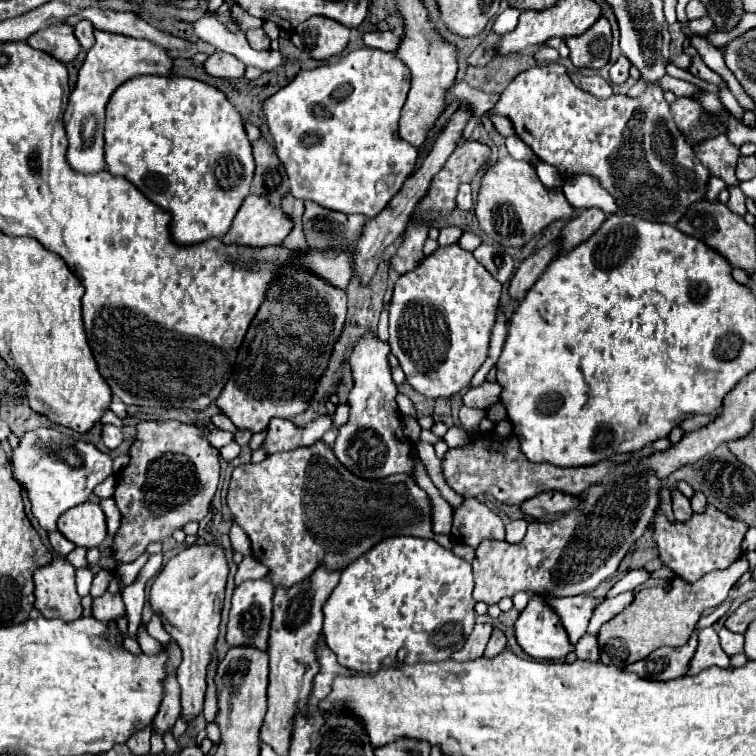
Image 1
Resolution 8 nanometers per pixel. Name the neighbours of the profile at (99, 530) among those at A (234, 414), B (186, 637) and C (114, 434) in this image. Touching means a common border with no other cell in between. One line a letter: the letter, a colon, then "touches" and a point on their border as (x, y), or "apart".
A: apart
B: apart
C: apart

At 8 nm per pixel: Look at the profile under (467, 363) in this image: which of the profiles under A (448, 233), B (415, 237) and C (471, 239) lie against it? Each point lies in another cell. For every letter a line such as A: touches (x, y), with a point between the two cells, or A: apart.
A: touches (449, 244)
B: touches (413, 268)
C: touches (464, 248)

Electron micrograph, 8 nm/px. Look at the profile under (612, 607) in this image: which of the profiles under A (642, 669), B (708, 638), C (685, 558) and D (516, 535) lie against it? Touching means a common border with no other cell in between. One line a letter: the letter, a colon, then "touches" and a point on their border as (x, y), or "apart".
A: apart
B: apart
C: apart
D: apart

